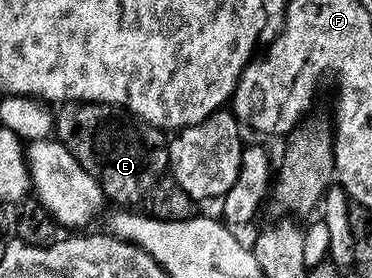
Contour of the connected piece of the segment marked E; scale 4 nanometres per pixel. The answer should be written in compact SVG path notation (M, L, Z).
M70 102L59 107L58 113L55 115L55 137L64 146L68 146L69 152L77 160L78 164L82 166L90 174L90 176L97 179L100 182L101 188L104 190L104 197L109 203L117 202L117 207L120 208L136 208L143 203L144 198L150 192L150 188L154 188L154 184L159 182L161 178L165 177L169 173L169 158L168 148L169 139L166 137L165 131L157 130L156 127L148 125L147 122L141 122L139 118L130 116L127 110L119 109L115 106L106 106L103 102L85 102L83 104L79 102Z

